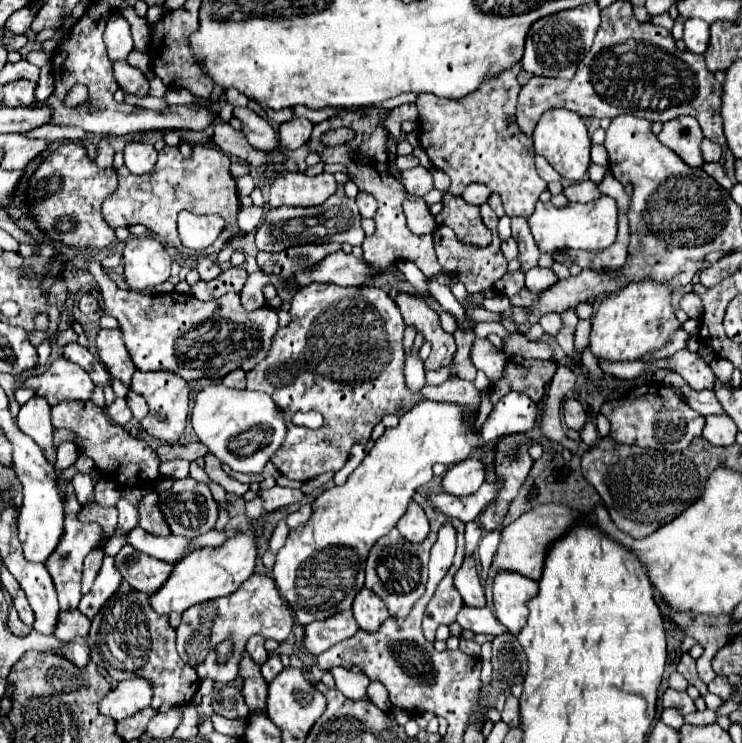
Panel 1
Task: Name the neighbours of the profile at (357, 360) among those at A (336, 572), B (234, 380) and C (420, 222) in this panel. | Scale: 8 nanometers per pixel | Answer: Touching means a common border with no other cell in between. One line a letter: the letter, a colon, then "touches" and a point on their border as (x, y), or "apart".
A: touches (435, 400)
B: touches (245, 380)
C: apart

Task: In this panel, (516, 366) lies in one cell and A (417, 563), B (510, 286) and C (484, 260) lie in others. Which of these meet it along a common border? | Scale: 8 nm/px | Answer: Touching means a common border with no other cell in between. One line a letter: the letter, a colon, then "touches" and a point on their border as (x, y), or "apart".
A: apart
B: apart
C: apart

